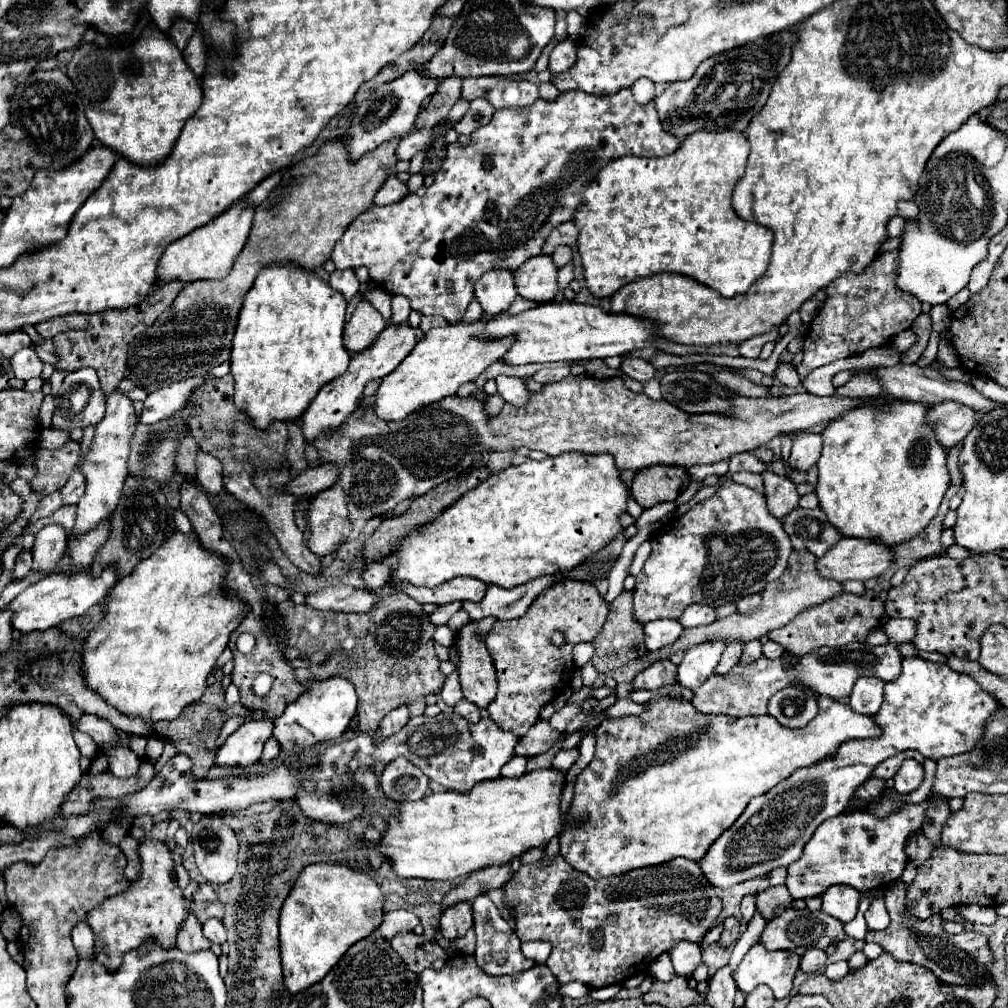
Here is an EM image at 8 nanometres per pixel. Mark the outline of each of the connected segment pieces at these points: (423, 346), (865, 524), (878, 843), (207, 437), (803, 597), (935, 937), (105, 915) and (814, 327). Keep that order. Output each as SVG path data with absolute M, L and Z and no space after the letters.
M482 318L472 324L448 324L444 328L434 328L424 334L424 338L416 344L416 348L408 354L408 360L396 368L396 372L382 378L382 384L374 396L374 412L382 420L404 420L412 412L438 402L446 396L456 394L456 390L478 378L492 362L500 360L504 352L510 348L512 340L478 340L478 334L484 330L488 318Z
M886 400L848 410L844 416L828 422L820 432L824 438L822 456L818 458L816 496L828 522L838 528L842 536L878 540L884 546L896 546L918 536L936 516L942 496L950 484L946 468L946 450L936 442L932 428L926 424L928 406Z
M928 800L920 804L910 804L904 810L878 820L868 812L840 814L828 822L824 822L808 840L800 860L788 866L786 886L794 900L806 900L814 896L822 896L834 884L848 884L858 892L866 890L882 890L884 886L896 882L906 864L908 856L904 852L908 836L918 830L924 822Z
M232 374L212 380L212 384L204 384L196 394L194 400L200 406L200 414L190 418L190 432L202 452L208 452L210 456L216 456L222 462L224 468L224 488L256 510L272 534L278 538L278 544L284 552L284 556L302 572L320 576L322 564L316 554L308 550L304 544L304 536L300 528L294 522L294 502L296 496L286 492L286 484L290 480L290 466L286 460L286 442L288 442L288 428L282 422L274 422L268 430L260 432L250 424L248 416L244 412L236 410L234 402L234 378Z
M794 550L790 554L788 568L784 570L784 574L778 580L766 584L766 588L762 592L760 608L756 608L756 612L748 612L748 614L736 612L732 616L718 618L718 620L714 620L712 624L708 624L704 628L684 628L684 632L680 634L680 638L674 644L670 644L668 648L656 650L656 652L648 652L642 660L654 664L654 662L660 662L664 658L670 658L676 652L686 652L692 646L702 644L702 642L720 642L720 640L724 640L724 644L732 644L732 642L744 642L746 644L750 640L758 640L758 638L766 636L770 630L788 624L804 608L808 608L812 604L822 604L824 600L828 600L828 598L832 598L832 596L836 596L840 592L842 592L842 584L838 584L834 580L828 580L828 578L822 578L818 574L816 556L812 556L812 552Z
M896 882L894 894L886 896L886 908L890 914L890 926L880 932L868 932L866 942L882 944L882 948L892 954L900 962L920 964L938 976L938 980L956 986L980 986L992 976L992 962L994 956L988 946L988 938L980 932L962 932L962 934L948 934L942 926L942 916L936 914L928 920L916 920L904 908L906 884Z
M146 840L140 844L138 854L142 862L142 874L132 882L130 890L104 900L104 904L96 906L86 916L86 924L94 932L94 954L108 972L116 972L116 968L122 964L122 956L130 950L138 950L140 956L144 956L146 946L142 944L150 938L166 948L176 948L176 934L188 918L188 906L182 890L170 874L174 868L170 848L160 840Z
M898 250L884 252L872 262L868 272L846 272L830 282L826 288L826 300L808 326L808 338L804 338L802 362L796 364L800 378L806 378L814 368L832 360L856 356L868 348L886 346L898 332L912 326L922 312L922 304L916 296L896 288L896 256Z

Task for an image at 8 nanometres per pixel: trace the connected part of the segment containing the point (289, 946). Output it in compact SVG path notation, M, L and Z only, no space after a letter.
M344 864L304 868L280 912L280 952L288 992L298 994L326 976L356 940L370 936L382 924L382 908L384 892L362 870Z

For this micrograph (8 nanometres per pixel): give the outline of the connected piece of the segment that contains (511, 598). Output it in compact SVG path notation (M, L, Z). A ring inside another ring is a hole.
M560 574L552 576L540 576L528 584L520 584L516 588L500 588L500 586L488 586L488 592L484 600L480 602L464 602L464 610L470 614L472 620L482 618L496 618L496 620L514 620L522 616L528 606L534 602L534 598L556 584L560 580Z

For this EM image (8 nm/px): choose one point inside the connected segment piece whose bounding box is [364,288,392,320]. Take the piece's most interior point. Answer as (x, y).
(380, 299)

